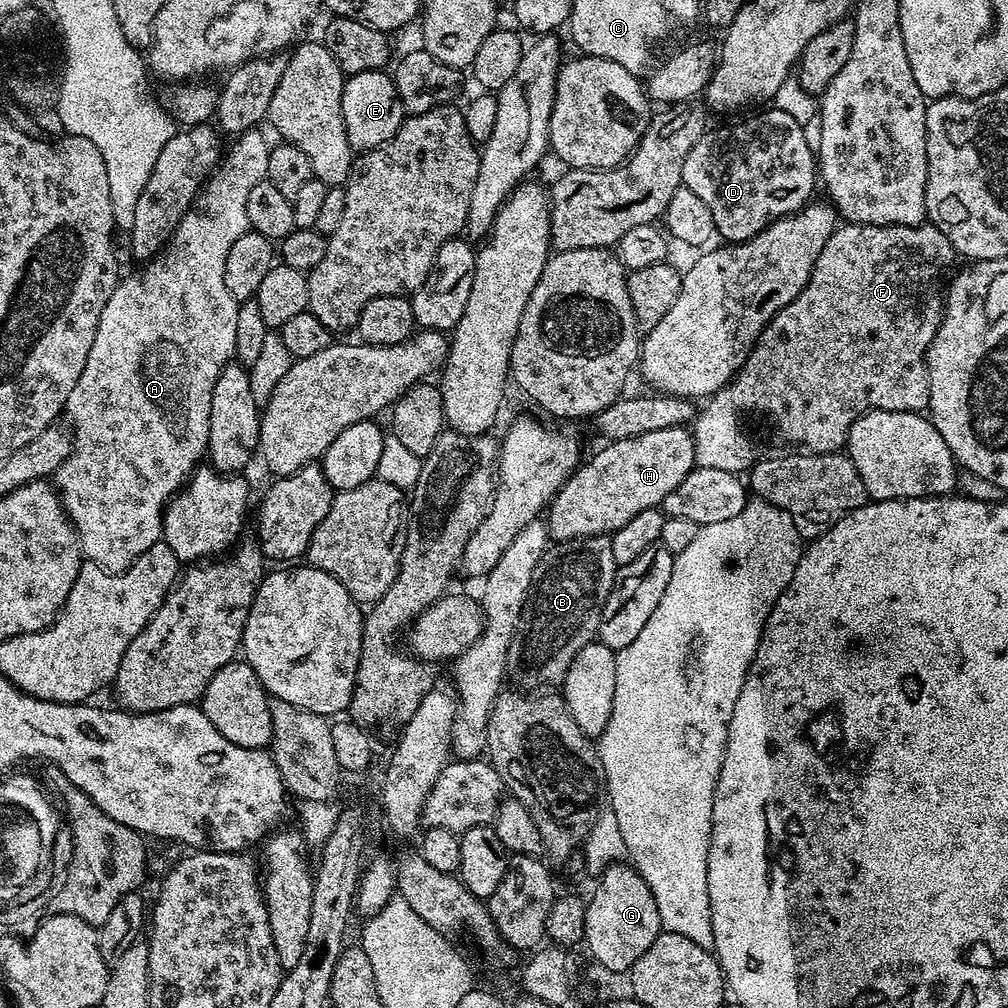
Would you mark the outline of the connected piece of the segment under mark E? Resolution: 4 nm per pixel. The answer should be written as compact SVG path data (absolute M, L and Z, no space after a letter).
M384 70L347 77L342 90L342 118L346 122L346 138L357 153L381 148L386 141L394 138L406 118L395 79Z

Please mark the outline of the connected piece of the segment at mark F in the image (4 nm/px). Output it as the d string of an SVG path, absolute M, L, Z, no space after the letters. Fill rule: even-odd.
M927 222L918 226L866 226L865 224L841 223L836 231L830 234L826 246L822 246L822 254L818 254L818 262L814 262L814 270L810 274L806 286L798 294L798 298L794 298L794 302L785 306L761 330L756 345L752 347L751 354L746 358L744 365L736 371L736 377L726 387L720 388L710 397L712 416L697 415L691 421L692 449L697 465L702 468L744 474L756 463L758 459L756 444L748 437L748 432L744 429L743 422L740 421L740 415L743 412L768 412L773 426L780 431L781 438L789 440L792 444L801 444L804 447L801 449L807 450L809 453L841 451L848 443L850 426L869 408L923 413L928 406L928 366L926 363L928 347L944 315L948 267L951 266L952 260L956 259L957 255L952 249L950 238L946 238L946 234L942 234L942 230L938 230L933 224Z

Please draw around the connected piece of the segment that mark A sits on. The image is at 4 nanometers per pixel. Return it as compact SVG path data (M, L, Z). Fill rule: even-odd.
M259 127L249 128L235 137L236 145L229 152L227 149L216 171L201 188L200 195L192 201L191 210L182 218L182 222L178 222L174 234L164 245L164 250L147 261L141 267L144 268L141 272L136 272L133 276L125 275L117 284L102 310L102 318L94 334L94 346L90 346L86 366L82 366L82 378L78 378L78 386L74 386L74 390L70 390L70 398L66 398L63 415L66 420L68 416L67 423L74 433L74 447L70 458L66 458L66 462L62 462L60 469L55 472L54 484L62 497L64 512L72 521L76 536L80 539L83 559L97 564L103 572L125 572L141 554L150 550L150 546L161 543L165 506L188 483L189 476L205 459L210 434L210 398L214 398L214 382L218 382L218 374L222 374L222 370L236 354L235 335L240 304L232 297L230 290L226 290L226 254L230 254L230 246L234 246L234 242L238 242L238 238L242 238L242 234L249 231L246 201L250 198L250 190L254 190L258 182L268 178L270 140L260 131Z

